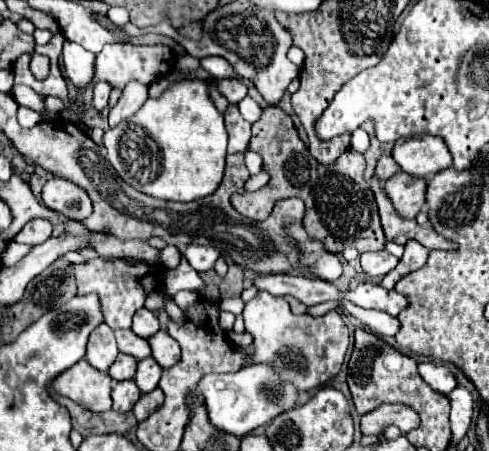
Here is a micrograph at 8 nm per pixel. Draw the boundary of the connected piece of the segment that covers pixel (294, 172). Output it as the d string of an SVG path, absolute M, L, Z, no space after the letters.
M266 106L258 122L252 124L250 150L262 156L264 170L270 174L270 182L258 192L246 192L232 196L232 204L238 212L250 220L264 220L280 198L300 198L306 204L304 228L312 240L320 240L332 254L340 254L344 248L356 248L358 252L382 250L386 244L380 228L378 208L374 192L364 180L364 154L356 150L344 152L336 164L324 168L310 156L306 144L298 138L293 121L278 106Z

